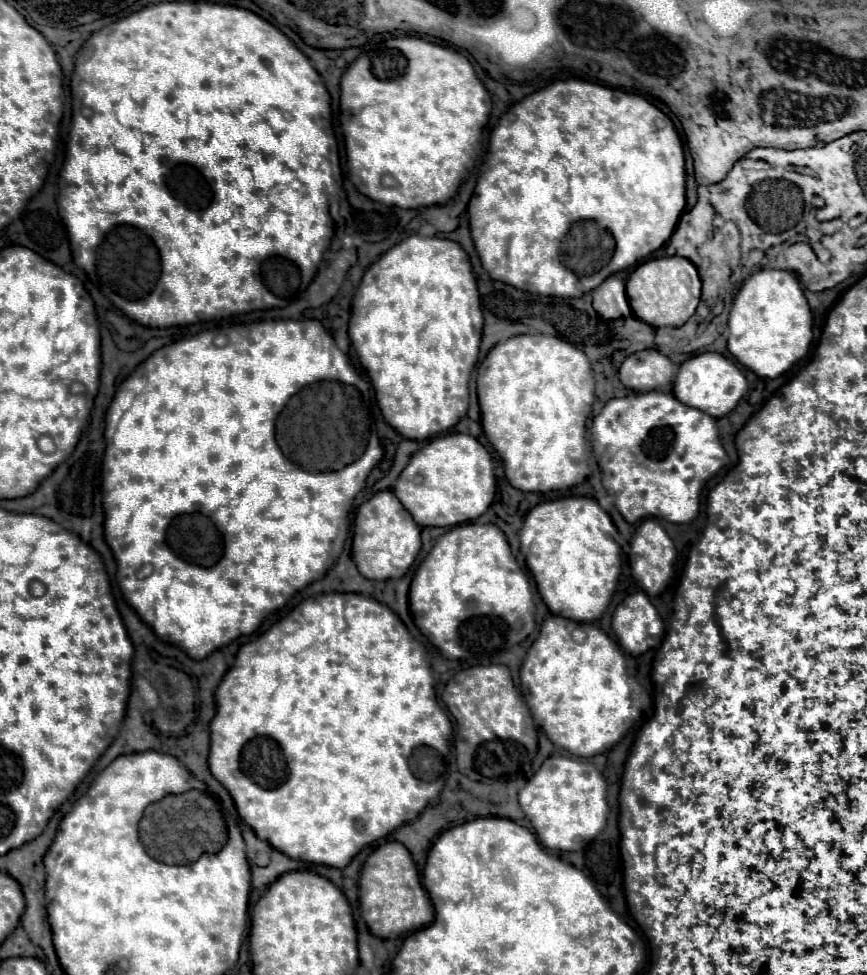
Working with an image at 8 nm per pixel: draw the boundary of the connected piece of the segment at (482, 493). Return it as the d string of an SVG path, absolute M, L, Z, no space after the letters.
M445 434L415 452L397 478L393 494L419 526L457 526L479 518L495 498L491 454L469 434Z

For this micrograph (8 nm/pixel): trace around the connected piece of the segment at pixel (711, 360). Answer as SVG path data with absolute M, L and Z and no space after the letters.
M703 352L683 362L673 386L673 394L679 402L691 408L699 408L701 412L707 412L713 418L729 414L748 391L748 382L741 374L741 370L731 360L727 360L717 352Z

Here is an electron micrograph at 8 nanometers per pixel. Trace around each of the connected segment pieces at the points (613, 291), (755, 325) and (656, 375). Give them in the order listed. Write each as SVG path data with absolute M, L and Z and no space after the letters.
M617 274L609 276L599 288L591 292L593 308L605 320L615 320L623 316L631 316L631 306L625 296L625 280Z
M761 268L745 280L729 312L729 352L761 378L779 378L799 362L813 338L813 316L793 272Z
M657 350L635 352L627 356L619 368L623 386L635 392L667 390L673 384L673 374L673 362Z

